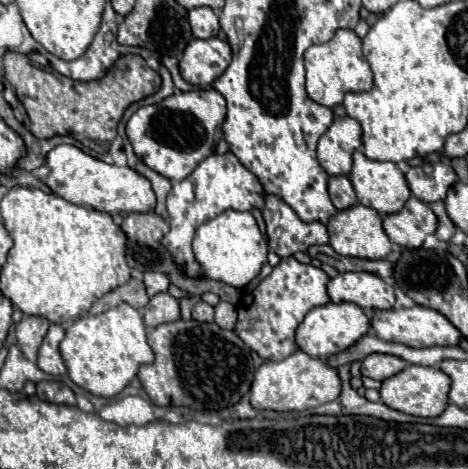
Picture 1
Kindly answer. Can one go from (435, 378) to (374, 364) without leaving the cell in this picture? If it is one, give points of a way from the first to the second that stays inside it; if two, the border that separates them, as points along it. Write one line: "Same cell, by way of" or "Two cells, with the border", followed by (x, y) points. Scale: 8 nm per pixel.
Two cells, with the border (382, 382), (385, 379), (388, 379), (389, 377), (396, 375), (397, 373), (399, 373), (399, 371), (402, 371), (408, 364)

